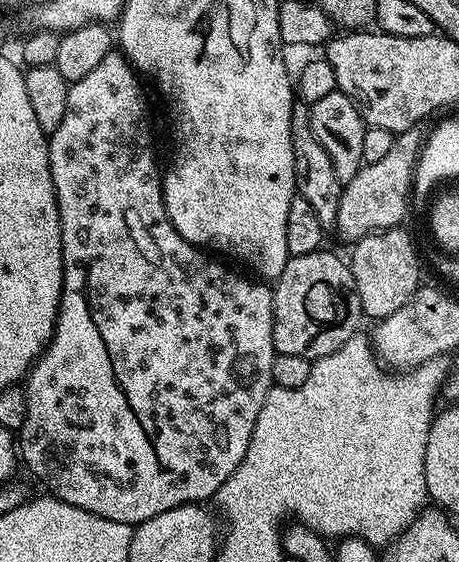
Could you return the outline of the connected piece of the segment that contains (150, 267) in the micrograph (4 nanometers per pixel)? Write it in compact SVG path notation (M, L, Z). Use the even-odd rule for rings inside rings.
M106 55L88 77L80 77L80 81L70 84L64 121L60 121L56 133L48 136L52 185L56 189L62 230L62 296L50 344L34 360L34 366L24 380L28 417L24 417L22 430L16 435L21 462L24 467L26 463L27 469L50 490L47 492L53 498L93 515L108 517L108 521L131 525L148 521L156 517L156 513L168 513L168 509L176 509L185 503L213 500L217 496L220 485L232 477L236 465L240 465L244 453L248 453L248 441L252 441L256 417L260 417L260 409L272 386L272 361L276 354L272 341L273 290L257 278L245 279L240 272L209 259L203 248L184 241L164 209L162 175L154 156L154 139L150 136L150 107L146 104L141 82L143 80L125 55Z

